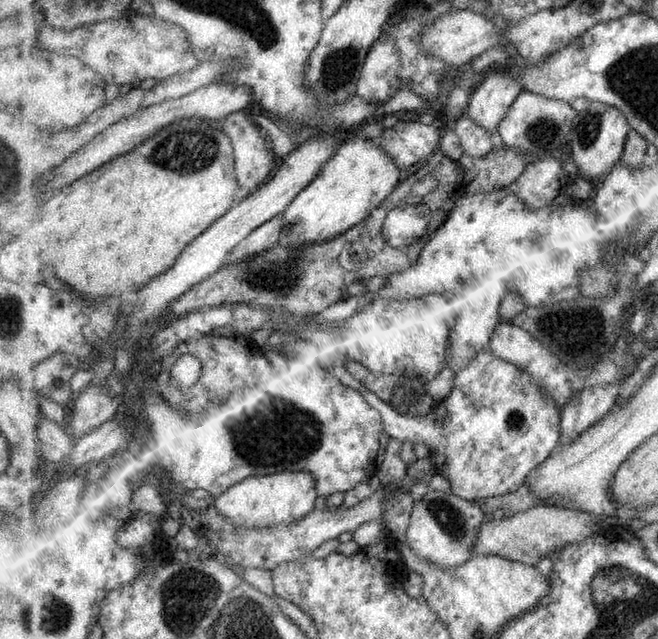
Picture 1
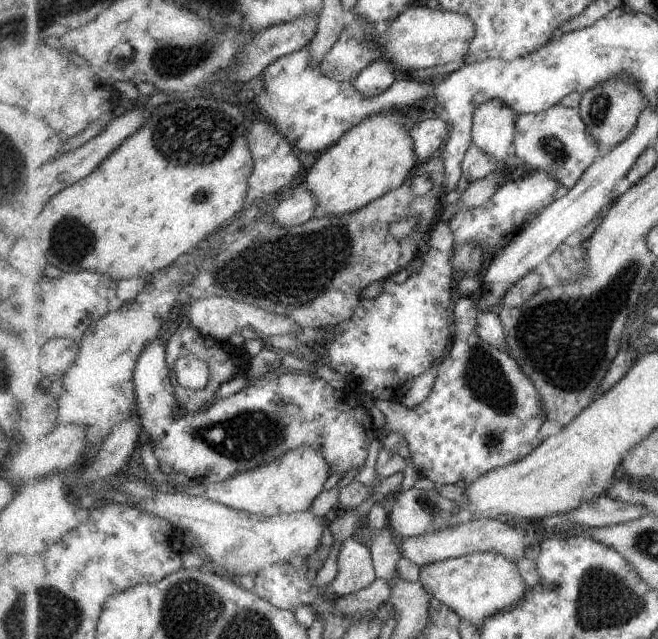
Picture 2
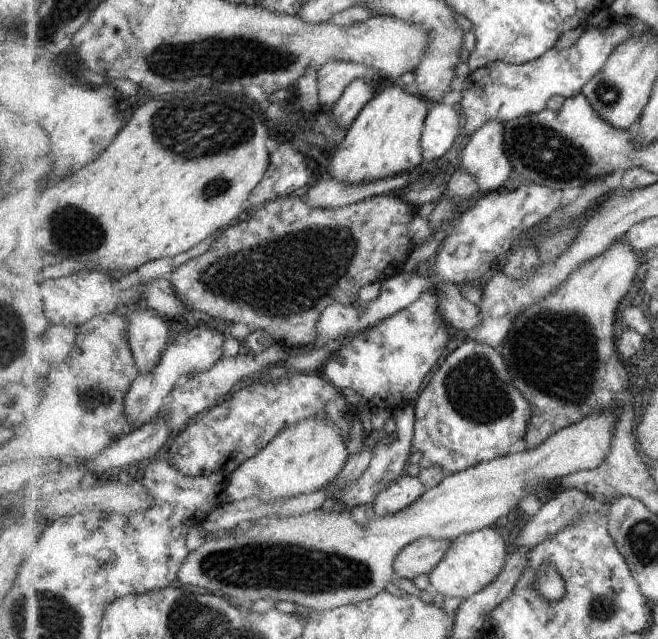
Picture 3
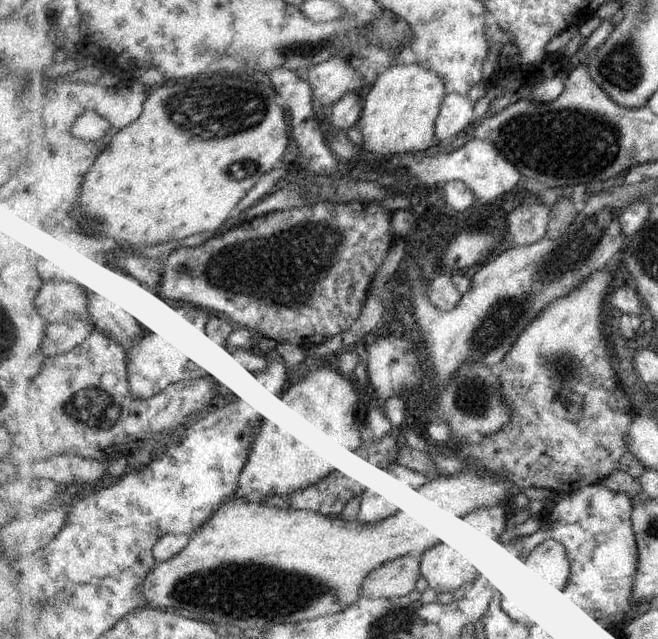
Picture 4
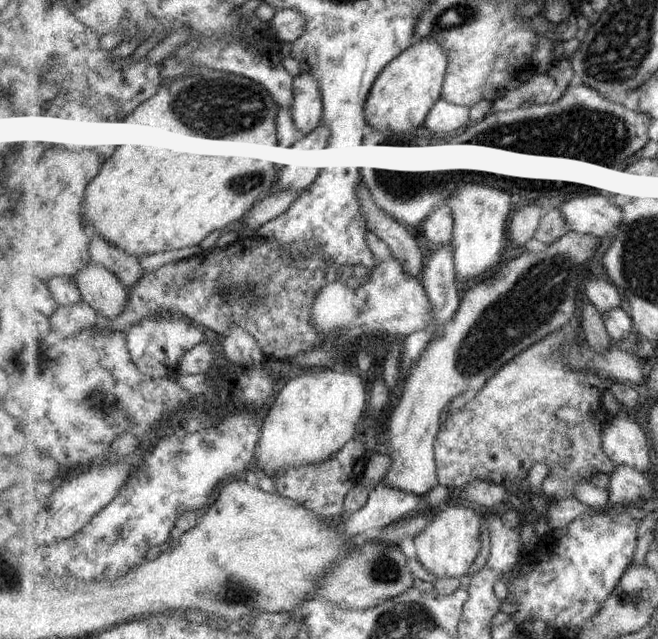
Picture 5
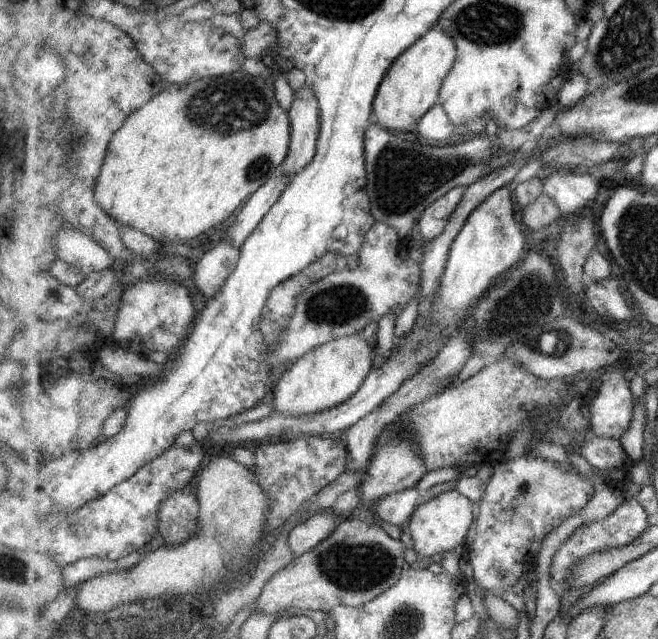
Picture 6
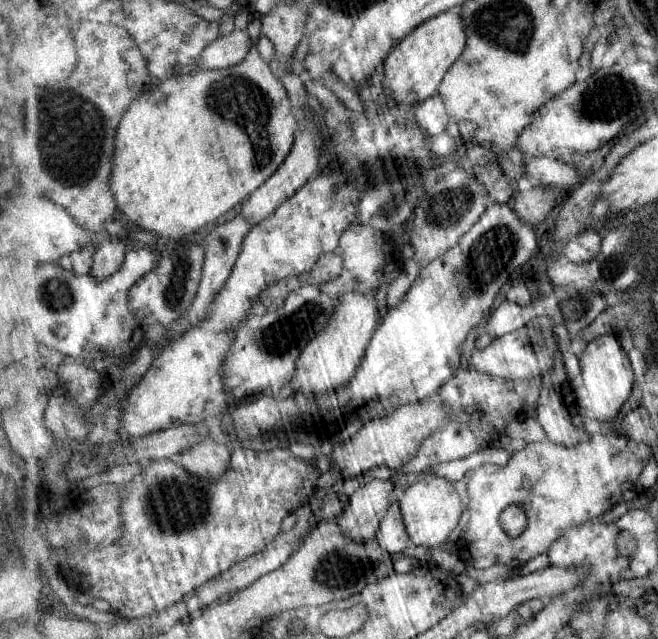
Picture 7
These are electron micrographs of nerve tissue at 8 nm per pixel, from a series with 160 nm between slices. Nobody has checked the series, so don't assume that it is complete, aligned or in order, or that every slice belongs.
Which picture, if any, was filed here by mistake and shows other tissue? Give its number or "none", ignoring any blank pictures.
none

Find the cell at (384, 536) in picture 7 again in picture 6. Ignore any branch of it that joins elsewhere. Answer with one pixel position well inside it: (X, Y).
(397, 509)

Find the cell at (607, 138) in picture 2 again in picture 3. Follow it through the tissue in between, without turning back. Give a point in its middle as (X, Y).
(621, 93)

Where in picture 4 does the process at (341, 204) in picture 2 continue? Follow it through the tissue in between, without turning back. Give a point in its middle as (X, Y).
(399, 116)

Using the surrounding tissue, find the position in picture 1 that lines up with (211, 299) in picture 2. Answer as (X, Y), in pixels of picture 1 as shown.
(207, 302)

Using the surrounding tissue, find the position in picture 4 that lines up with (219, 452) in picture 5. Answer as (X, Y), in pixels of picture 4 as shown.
(213, 453)

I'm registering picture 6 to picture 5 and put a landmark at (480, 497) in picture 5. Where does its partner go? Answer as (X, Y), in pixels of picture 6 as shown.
(481, 488)

